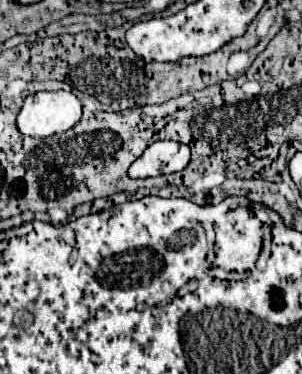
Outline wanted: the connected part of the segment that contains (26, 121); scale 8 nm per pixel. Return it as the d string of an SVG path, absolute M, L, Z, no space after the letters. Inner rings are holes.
M41 91L29 95L17 115L17 127L29 137L51 137L81 121L81 101L71 91Z

